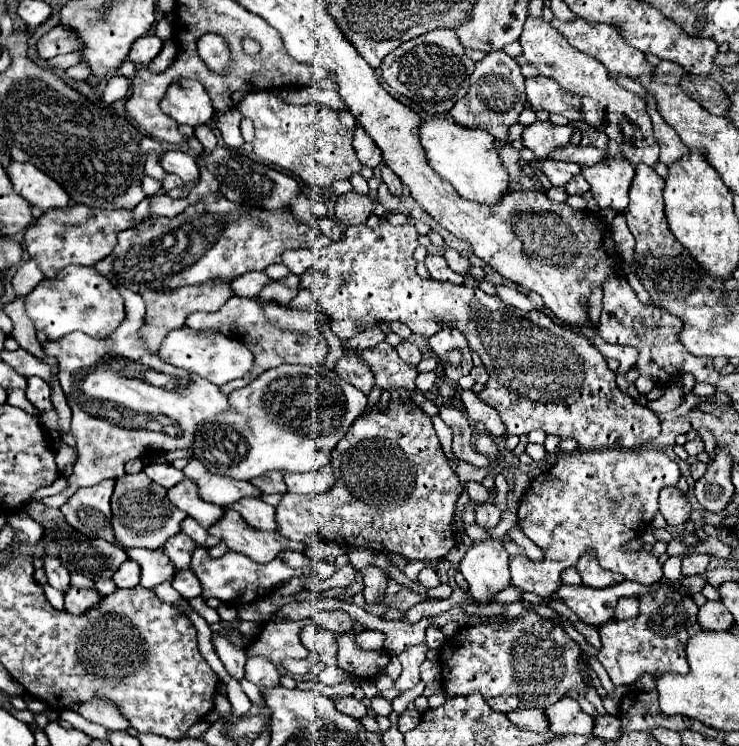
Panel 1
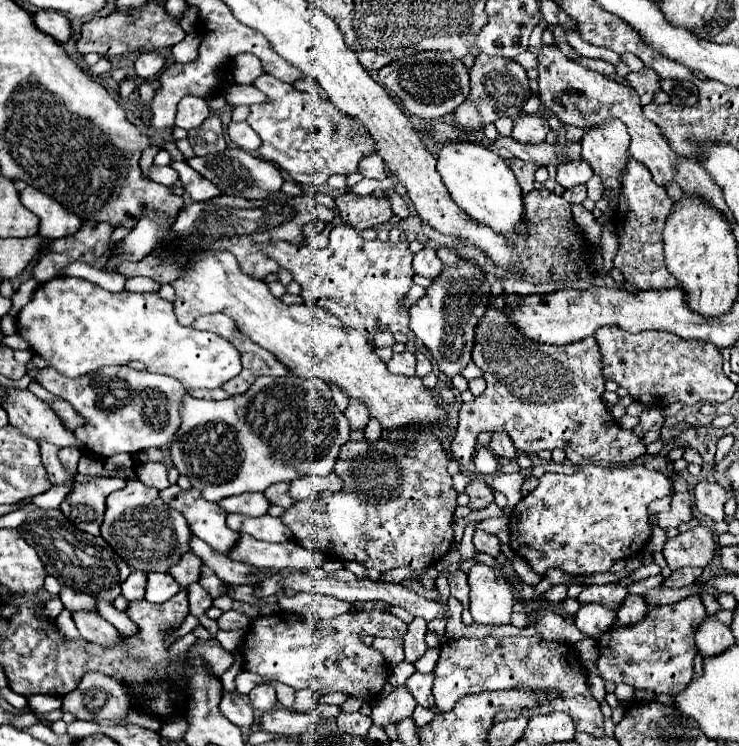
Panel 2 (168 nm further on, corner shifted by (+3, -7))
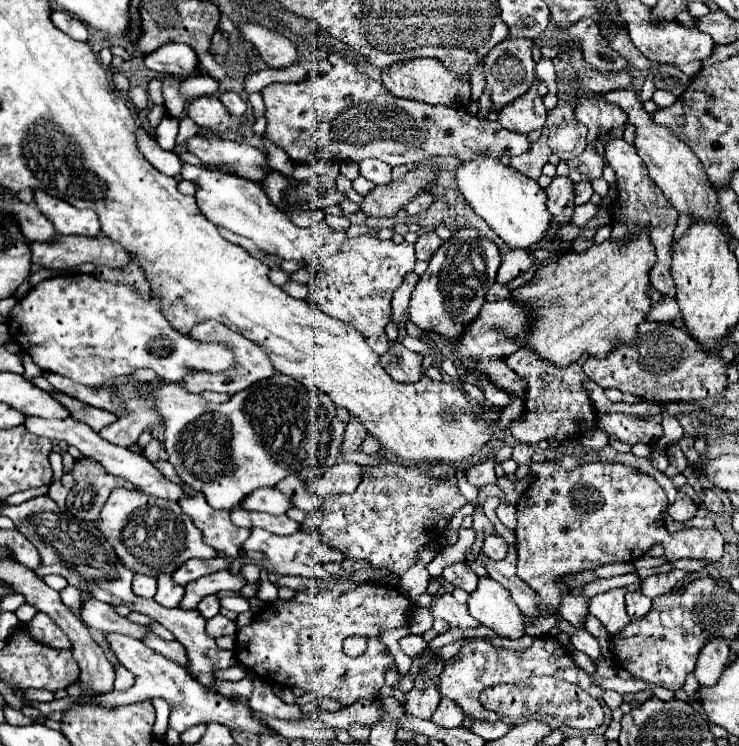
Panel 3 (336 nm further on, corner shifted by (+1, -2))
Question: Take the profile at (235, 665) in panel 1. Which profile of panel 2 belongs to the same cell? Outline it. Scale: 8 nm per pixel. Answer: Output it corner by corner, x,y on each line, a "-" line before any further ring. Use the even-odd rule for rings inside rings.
225,692
221,700
221,712
237,726
253,726
255,714
253,708
239,696
239,692

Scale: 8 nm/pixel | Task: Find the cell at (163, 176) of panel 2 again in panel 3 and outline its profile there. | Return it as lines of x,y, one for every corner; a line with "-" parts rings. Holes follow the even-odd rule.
139,129
139,151
157,171
161,171
169,177
175,177
181,173
181,165
183,165
181,159
175,153
163,151
145,129

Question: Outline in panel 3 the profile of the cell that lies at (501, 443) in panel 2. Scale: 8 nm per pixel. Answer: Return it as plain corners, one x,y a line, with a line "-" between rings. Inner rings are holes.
515,443
513,445
513,461
517,461
519,465
531,465
531,455
533,455
533,447
527,447
525,443

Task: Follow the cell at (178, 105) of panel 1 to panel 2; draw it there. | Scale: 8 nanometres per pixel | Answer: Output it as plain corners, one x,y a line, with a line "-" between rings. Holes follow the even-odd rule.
185,96
179,102
179,112
175,118
175,126
191,130
191,128
199,128
203,124
203,120
209,116
209,106
203,98
197,96

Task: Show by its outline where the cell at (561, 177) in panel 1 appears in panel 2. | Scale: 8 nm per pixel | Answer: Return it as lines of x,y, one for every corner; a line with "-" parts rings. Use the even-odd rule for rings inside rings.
585,160
565,162
565,164
559,164
559,168
557,168
557,182
563,188
585,184
591,176
593,176
593,168
589,168
589,164
585,164

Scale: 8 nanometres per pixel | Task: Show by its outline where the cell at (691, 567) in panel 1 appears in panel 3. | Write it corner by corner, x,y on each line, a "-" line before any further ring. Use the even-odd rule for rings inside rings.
673,569
669,573
661,573
661,575
651,575
641,581
641,593
647,595
649,599
655,599
659,595
669,593
673,589
673,585
681,583
687,575
689,575
689,571
681,571
681,569

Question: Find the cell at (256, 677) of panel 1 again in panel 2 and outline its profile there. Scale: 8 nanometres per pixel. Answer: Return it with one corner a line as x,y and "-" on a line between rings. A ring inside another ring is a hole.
257,684
249,692
249,700
251,700
251,706
259,712
269,712
277,704
277,696
275,696
275,690
271,684

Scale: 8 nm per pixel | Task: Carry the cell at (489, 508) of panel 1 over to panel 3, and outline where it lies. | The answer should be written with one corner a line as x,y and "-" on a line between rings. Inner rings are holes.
487,535
483,541
483,553
489,559
503,559
507,555
507,543
499,535

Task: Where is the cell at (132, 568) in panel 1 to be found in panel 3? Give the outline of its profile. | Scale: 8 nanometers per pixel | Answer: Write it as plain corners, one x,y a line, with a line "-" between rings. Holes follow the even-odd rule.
135,575
133,579
133,593
139,597
153,597
155,595
155,577
149,575

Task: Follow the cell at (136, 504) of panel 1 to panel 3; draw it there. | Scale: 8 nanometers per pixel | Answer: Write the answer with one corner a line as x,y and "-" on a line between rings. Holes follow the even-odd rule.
117,487
111,491
105,507
101,509
97,527
103,531
107,541
115,547
119,561
131,567
135,573
157,577
161,573
171,575
187,559
213,559
215,549
203,543
201,531
191,523
189,515
183,513
179,503
169,499
151,497
139,489

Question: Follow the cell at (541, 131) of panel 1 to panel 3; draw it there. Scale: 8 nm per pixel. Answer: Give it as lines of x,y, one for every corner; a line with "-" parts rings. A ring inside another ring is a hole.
531,87
531,91
523,95
523,99
515,99
515,103
509,103
499,111
499,123
505,129
523,135
535,129
543,129
545,121
547,121
547,111
535,87

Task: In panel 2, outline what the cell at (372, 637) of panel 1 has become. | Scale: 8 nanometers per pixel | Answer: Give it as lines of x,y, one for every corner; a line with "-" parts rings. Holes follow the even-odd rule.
375,638
373,640
373,648
379,650
385,656
387,664
391,664
391,666
399,664
401,660
405,660
403,640
401,638
397,638
397,640
391,640
391,638

